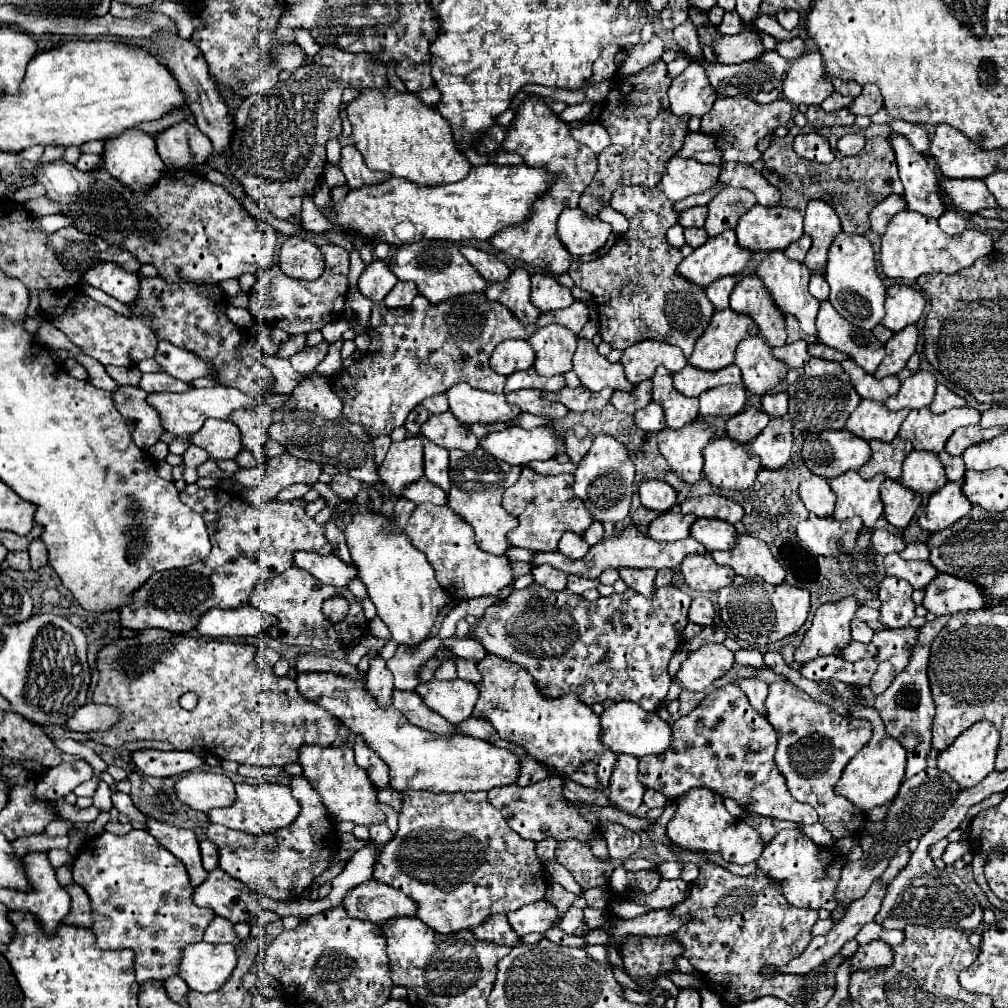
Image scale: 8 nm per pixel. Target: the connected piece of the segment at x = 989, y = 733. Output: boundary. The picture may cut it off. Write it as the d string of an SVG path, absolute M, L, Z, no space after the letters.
M979 721L973 727L969 727L965 733L961 733L949 745L949 749L945 749L945 751L939 753L937 769L941 769L943 773L947 773L949 777L953 777L953 781L957 781L959 789L969 789L969 787L981 783L995 769L997 745L999 745L999 733L997 733L997 729L993 725L989 725L987 721Z

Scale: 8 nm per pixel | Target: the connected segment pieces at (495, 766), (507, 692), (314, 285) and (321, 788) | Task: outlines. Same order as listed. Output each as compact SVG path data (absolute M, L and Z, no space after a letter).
M369 651L356 666L361 677L345 677L337 673L299 673L295 683L299 693L333 713L351 733L363 737L365 745L375 751L389 767L391 787L395 791L437 791L437 793L465 793L465 791L489 791L493 787L513 785L519 775L519 759L507 749L493 747L487 741L471 735L435 735L421 727L415 727L407 717L393 709L381 709L373 695L367 691L369 662L377 654Z
M493 653L485 655L477 669L483 679L481 685L477 685L479 701L473 709L473 717L485 719L495 727L501 739L525 747L531 757L569 775L573 781L593 787L595 791L609 789L609 777L617 755L599 741L601 723L591 707L571 693L557 699L545 697L527 669L519 669L513 661L505 661Z
M329 243L327 245L327 263L325 273L317 281L295 281L281 273L277 265L265 269L251 291L251 313L255 319L267 321L277 329L283 329L291 335L311 333L323 329L327 323L339 321L343 317L343 303L347 297L347 271L349 271L349 253Z
M303 745L299 753L299 763L303 767L303 777L307 777L313 789L321 793L321 801L335 821L353 821L355 825L371 825L385 821L385 815L377 807L377 789L373 787L367 773L355 765L353 749Z

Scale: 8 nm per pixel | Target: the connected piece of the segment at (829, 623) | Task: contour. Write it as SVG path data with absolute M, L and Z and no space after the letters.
M845 597L845 599L839 599L835 603L823 603L817 611L815 611L815 617L813 617L813 623L809 627L809 631L805 633L801 645L795 649L795 661L801 661L801 663L807 663L819 655L839 655L839 649L843 649L849 641L851 641L851 633L849 633L849 623L857 611L857 601L855 597Z

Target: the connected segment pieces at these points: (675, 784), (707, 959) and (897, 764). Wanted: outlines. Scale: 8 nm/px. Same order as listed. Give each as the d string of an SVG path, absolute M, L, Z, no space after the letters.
M735 683L707 693L691 713L671 725L671 731L673 745L665 753L639 759L637 777L647 789L661 791L667 799L675 799L693 787L707 787L721 797L735 799L747 813L793 823L817 823L817 811L791 797L785 777L777 771L775 729L765 715L751 707L747 695Z
M699 863L699 877L691 885L691 895L675 907L677 915L693 913L693 921L683 925L675 937L683 945L683 957L689 959L689 963L707 979L709 987L721 997L725 1005L741 1005L745 1001L763 997L763 995L775 995L789 1005L799 1003L801 987L805 985L805 977L797 975L763 975L763 967L783 967L787 965L793 957L799 957L805 947L811 941L811 927L819 919L819 915L813 909L797 909L787 903L783 893L769 881L761 871L749 875L749 877L739 877L723 869L721 865L715 863Z
M855 705L853 707L855 715L867 717L873 725L873 737L871 741L849 761L849 765L845 767L841 779L835 785L835 793L849 799L851 803L855 803L859 809L863 809L865 813L871 811L873 807L879 805L889 805L893 801L893 797L897 795L901 783L903 783L903 775L905 775L905 755L907 751L903 749L903 745L889 737L885 731L885 725L879 717L879 713L875 713L873 707L863 707L863 705Z

